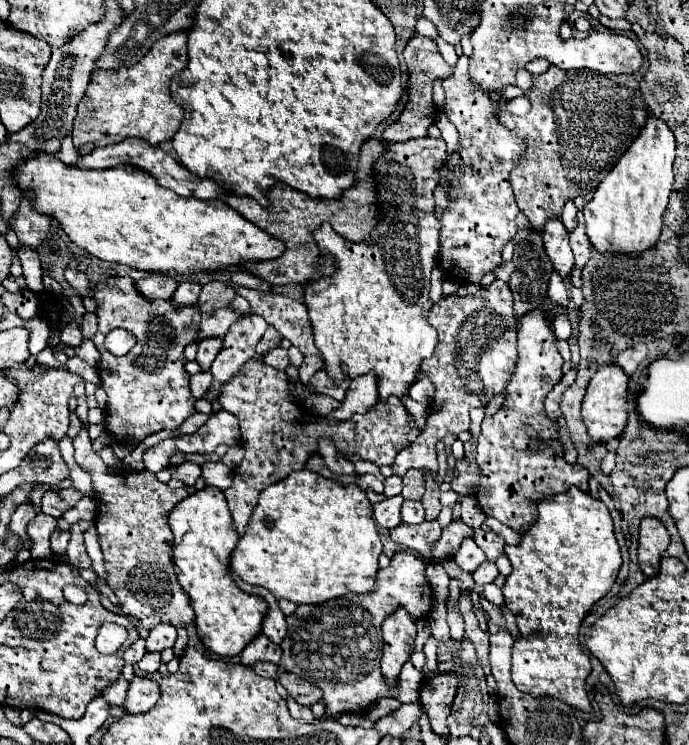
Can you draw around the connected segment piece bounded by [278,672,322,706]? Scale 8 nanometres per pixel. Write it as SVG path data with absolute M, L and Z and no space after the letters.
M284 672L284 674L280 674L278 682L280 682L280 684L288 690L288 694L290 694L296 702L300 702L302 706L312 706L312 704L316 704L316 702L322 698L322 692L320 692L316 686L312 686L310 682L302 680L302 678L296 676L296 674Z

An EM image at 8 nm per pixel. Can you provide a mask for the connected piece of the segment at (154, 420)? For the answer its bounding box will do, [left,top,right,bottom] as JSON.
[92,276,200,442]

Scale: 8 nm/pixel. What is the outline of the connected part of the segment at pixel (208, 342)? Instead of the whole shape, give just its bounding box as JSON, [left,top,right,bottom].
[196,338,222,370]

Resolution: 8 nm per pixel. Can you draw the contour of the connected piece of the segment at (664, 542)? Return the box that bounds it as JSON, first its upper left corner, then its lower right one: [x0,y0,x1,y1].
[638,518,670,578]

